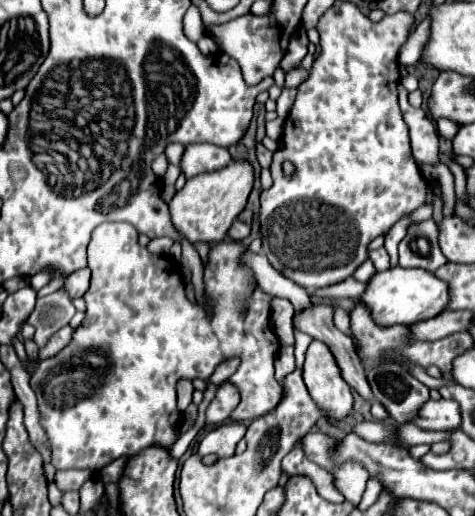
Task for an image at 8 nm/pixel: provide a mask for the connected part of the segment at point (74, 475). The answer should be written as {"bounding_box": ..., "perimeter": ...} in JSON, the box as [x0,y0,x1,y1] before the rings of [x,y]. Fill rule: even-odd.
{"bounding_box":[54,470,92,492],"perimeter":[[[60,470],[56,472],[54,482],[60,490],[66,492],[66,490],[78,490],[88,478],[92,478],[92,472],[88,470]]]}

